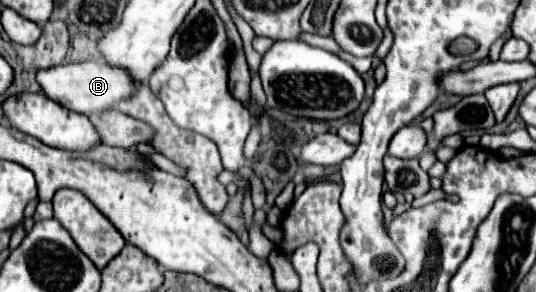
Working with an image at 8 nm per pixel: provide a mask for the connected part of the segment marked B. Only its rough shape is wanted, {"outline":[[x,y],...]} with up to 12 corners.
{"outline":[[103,60],[37,72],[53,102],[103,112],[137,84]]}

